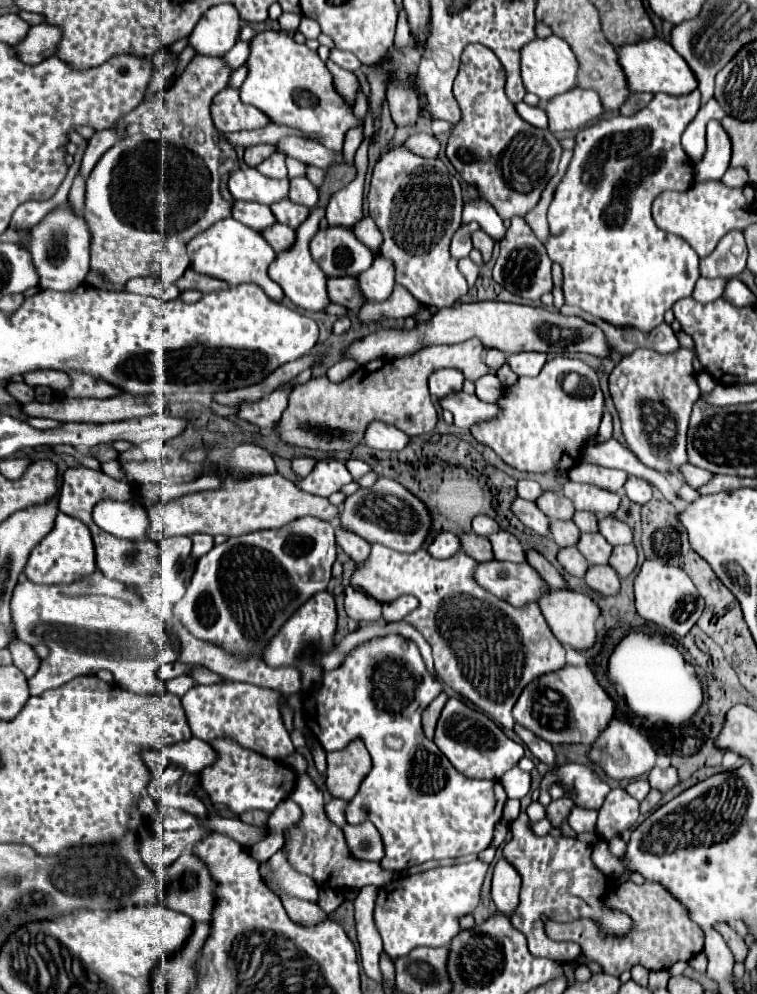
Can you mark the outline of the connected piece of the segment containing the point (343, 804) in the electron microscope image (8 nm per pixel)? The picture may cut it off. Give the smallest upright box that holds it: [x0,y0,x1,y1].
[326,799,348,825]

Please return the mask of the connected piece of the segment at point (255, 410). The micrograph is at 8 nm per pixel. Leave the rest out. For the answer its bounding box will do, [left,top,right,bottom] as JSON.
[236,369,312,429]

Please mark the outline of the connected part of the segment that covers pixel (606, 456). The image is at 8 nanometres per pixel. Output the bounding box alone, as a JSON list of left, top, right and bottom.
[580,437,680,504]

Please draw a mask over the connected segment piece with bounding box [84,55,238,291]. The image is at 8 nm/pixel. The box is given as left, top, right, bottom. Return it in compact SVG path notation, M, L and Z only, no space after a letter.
M196 55L172 87L162 91L164 101L174 101L174 127L162 131L160 139L150 139L144 133L122 137L110 147L86 181L86 209L84 219L90 229L90 269L108 279L108 289L120 291L132 277L148 277L154 255L178 247L186 251L186 243L198 233L206 231L220 219L232 217L234 197L228 191L228 179L238 169L238 155L230 147L224 133L220 133L210 117L210 105L232 77L232 69L222 57Z

